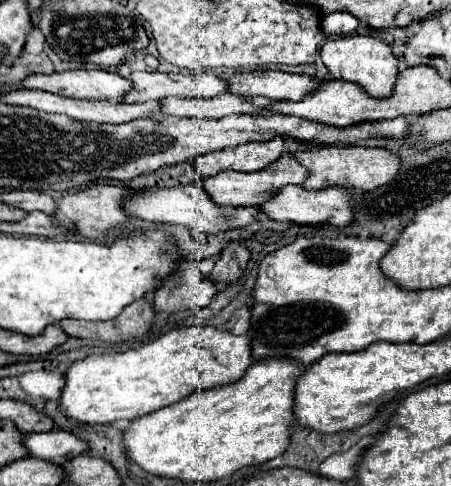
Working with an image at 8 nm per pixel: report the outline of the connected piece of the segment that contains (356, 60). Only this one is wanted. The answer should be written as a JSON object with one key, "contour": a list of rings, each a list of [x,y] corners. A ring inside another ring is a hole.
{"contour":[[[351,35],[351,37],[341,37],[337,41],[327,41],[321,49],[321,59],[335,79],[353,81],[373,97],[387,97],[395,89],[399,75],[399,59],[393,55],[391,45],[387,45],[381,39]]]}

